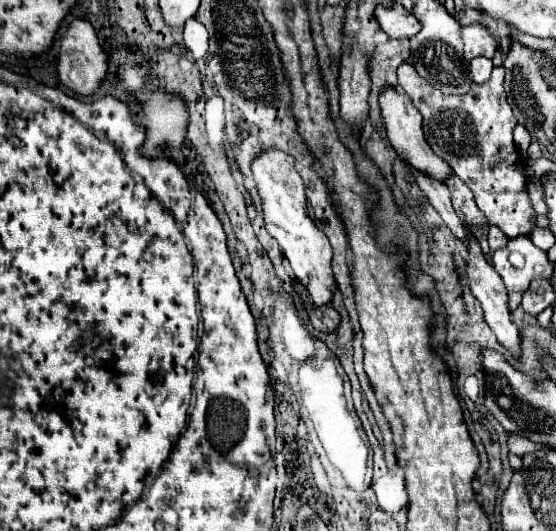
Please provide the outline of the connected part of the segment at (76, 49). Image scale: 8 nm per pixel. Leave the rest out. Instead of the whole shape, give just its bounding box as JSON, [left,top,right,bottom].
[58,18,108,94]

